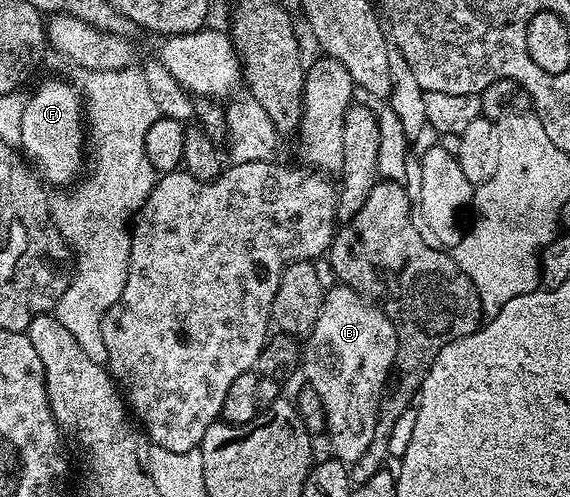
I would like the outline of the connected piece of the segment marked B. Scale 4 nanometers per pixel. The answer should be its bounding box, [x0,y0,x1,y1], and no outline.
[302,285,396,463]

